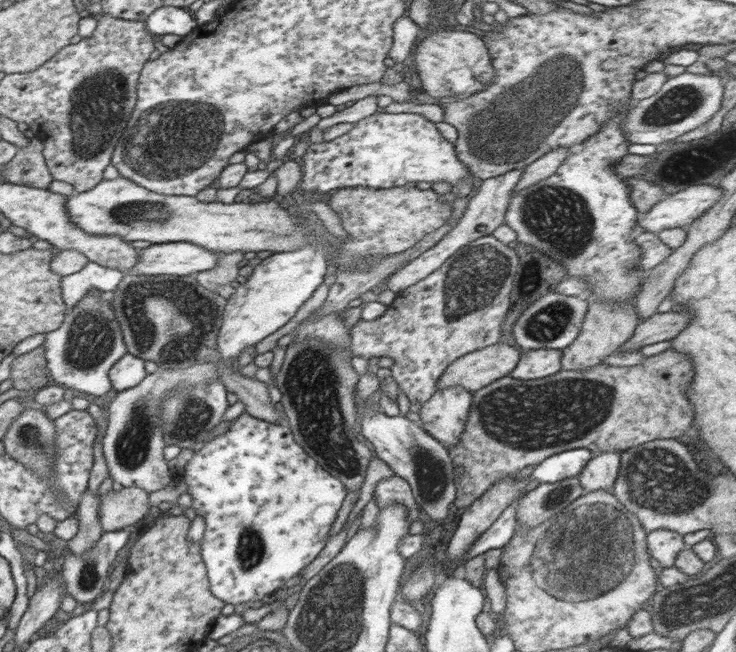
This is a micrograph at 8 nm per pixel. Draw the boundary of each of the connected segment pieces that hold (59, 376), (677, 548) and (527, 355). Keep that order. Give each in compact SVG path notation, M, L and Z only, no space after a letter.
M88 292L83 298L75 299L72 310L66 314L64 325L46 334L42 346L51 384L79 390L92 396L102 396L113 388L110 372L128 350L121 323L116 320L114 310L110 308L112 300L106 298L114 298L112 292Z
M653 530L647 533L647 549L661 564L661 568L672 566L678 553L686 547L682 535L674 530Z
M524 350L510 377L530 381L550 377L560 372L562 355L562 350Z

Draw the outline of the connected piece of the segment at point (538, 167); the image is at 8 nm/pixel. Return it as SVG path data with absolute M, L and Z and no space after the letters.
M558 147L553 151L543 154L540 158L537 158L534 162L531 162L523 169L522 176L515 186L515 195L519 190L533 186L534 183L540 182L540 180L548 178L548 175L554 175L556 169L566 160L566 157L570 154L570 150L567 147Z

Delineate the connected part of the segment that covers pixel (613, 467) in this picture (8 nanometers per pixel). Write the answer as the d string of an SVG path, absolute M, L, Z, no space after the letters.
M609 451L595 454L578 475L583 492L610 491L618 478L620 465L620 453Z

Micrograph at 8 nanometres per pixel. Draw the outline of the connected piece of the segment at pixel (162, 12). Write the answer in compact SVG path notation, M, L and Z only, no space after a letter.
M175 6L157 8L145 22L148 32L159 38L164 34L184 37L198 26L195 19L190 17L190 13Z

